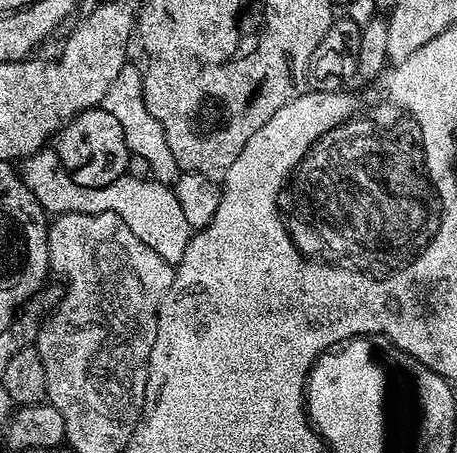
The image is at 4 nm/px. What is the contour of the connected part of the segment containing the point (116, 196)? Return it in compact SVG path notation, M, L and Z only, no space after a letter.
M43 147L31 157L25 158L20 165L22 181L36 195L40 207L47 214L59 213L115 213L128 223L128 231L140 239L140 243L148 243L160 259L164 259L172 267L177 266L178 260L188 247L192 230L184 215L184 207L180 207L180 199L176 199L173 188L161 185L145 176L133 177L127 175L116 179L108 187L84 187L78 185L70 177L70 172L62 166L53 148Z

